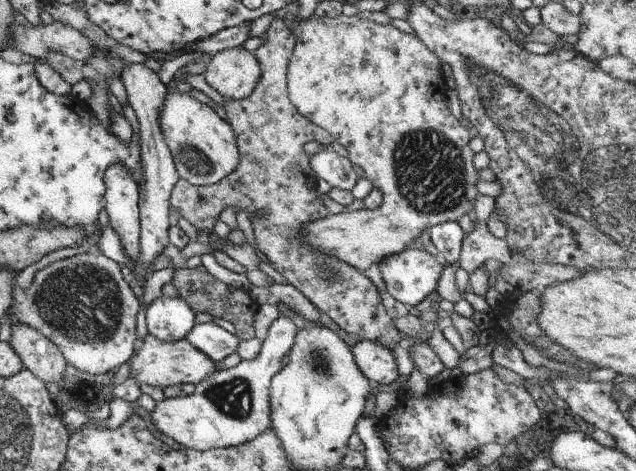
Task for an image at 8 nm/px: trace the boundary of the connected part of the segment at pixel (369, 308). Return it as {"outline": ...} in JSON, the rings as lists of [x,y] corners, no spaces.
{"outline":[[[274,18],[268,31],[262,36],[264,43],[253,52],[246,51],[244,47],[236,47],[215,53],[205,67],[206,70],[201,73],[204,81],[223,98],[226,121],[232,127],[240,153],[236,169],[230,175],[220,179],[218,183],[209,186],[194,187],[179,177],[170,193],[169,205],[194,227],[197,235],[208,234],[209,243],[219,242],[212,227],[221,211],[227,206],[233,207],[234,211],[242,210],[251,223],[257,253],[274,271],[280,273],[296,291],[305,295],[320,313],[327,315],[339,327],[341,334],[354,333],[358,339],[377,342],[392,352],[392,347],[396,343],[402,343],[402,334],[394,328],[392,318],[386,314],[376,286],[358,269],[346,265],[334,255],[313,250],[298,237],[298,231],[306,223],[324,219],[328,215],[327,208],[324,207],[319,196],[320,193],[315,189],[317,178],[314,171],[310,169],[310,161],[308,161],[310,155],[304,152],[302,146],[304,143],[313,141],[329,146],[334,139],[321,127],[304,119],[304,116],[292,107],[288,99],[286,71],[294,47],[292,32],[286,28],[282,20]]]}

